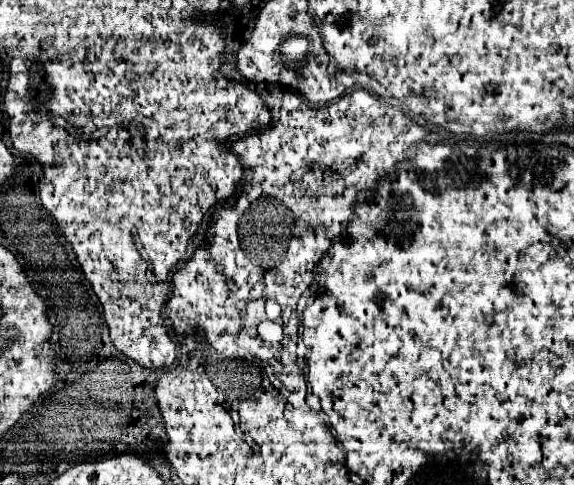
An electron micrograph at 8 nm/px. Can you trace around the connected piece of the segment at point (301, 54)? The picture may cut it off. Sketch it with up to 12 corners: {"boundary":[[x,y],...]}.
{"boundary":[[289,37],[281,53],[289,61],[305,59],[309,41],[305,37]]}

